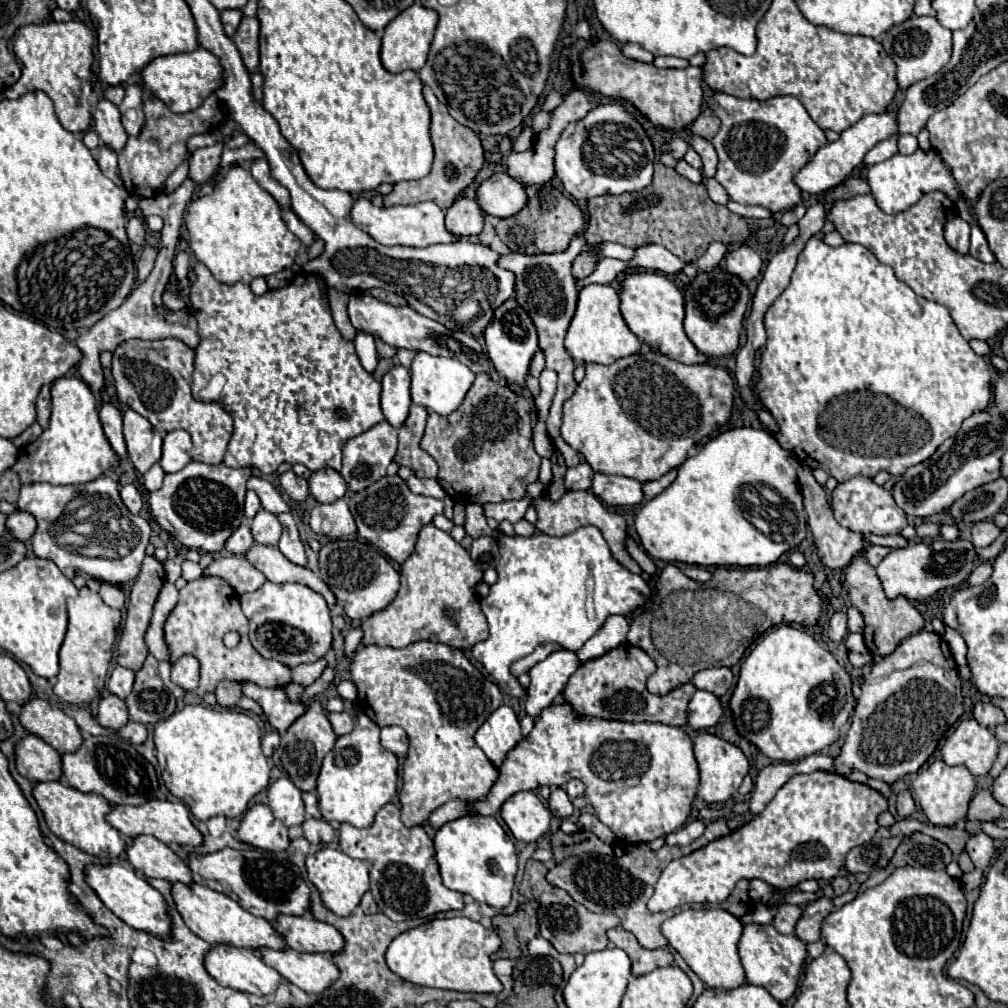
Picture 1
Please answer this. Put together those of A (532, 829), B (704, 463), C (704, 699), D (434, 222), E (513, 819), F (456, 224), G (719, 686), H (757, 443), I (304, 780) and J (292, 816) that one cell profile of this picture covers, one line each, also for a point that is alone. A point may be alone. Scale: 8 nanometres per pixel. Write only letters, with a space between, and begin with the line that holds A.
A E
B H
C
D
F
G
I
J

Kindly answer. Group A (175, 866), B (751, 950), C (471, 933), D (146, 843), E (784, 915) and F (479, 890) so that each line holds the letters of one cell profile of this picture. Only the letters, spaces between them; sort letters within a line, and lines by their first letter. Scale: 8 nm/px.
A D
B
C
E
F

